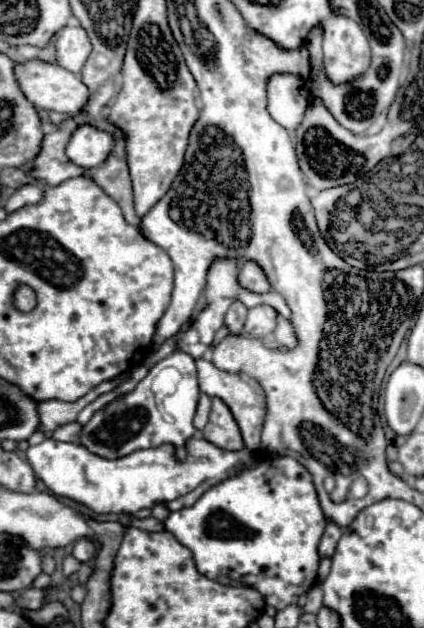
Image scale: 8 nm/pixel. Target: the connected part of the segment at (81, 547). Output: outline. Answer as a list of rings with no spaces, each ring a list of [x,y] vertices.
[[[82,538],[82,540],[78,540],[78,542],[76,542],[72,556],[74,556],[76,560],[80,560],[80,562],[86,562],[86,560],[94,558],[94,556],[96,556],[96,552],[98,552],[98,544],[96,544],[94,540]]]

